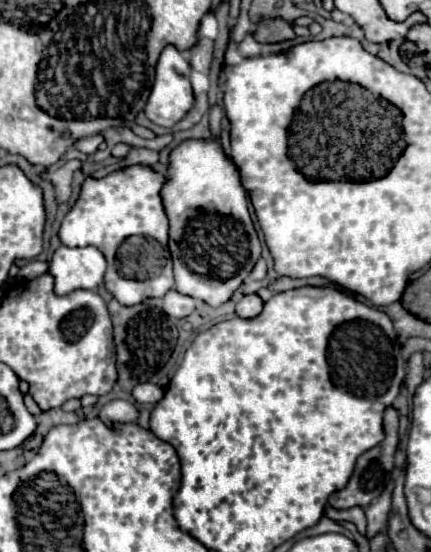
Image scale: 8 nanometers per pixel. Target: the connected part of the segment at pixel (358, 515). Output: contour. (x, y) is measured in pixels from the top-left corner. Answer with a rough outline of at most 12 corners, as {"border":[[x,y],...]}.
{"border":[[324,508],[324,516],[336,522],[352,522],[366,532],[364,510]]}

